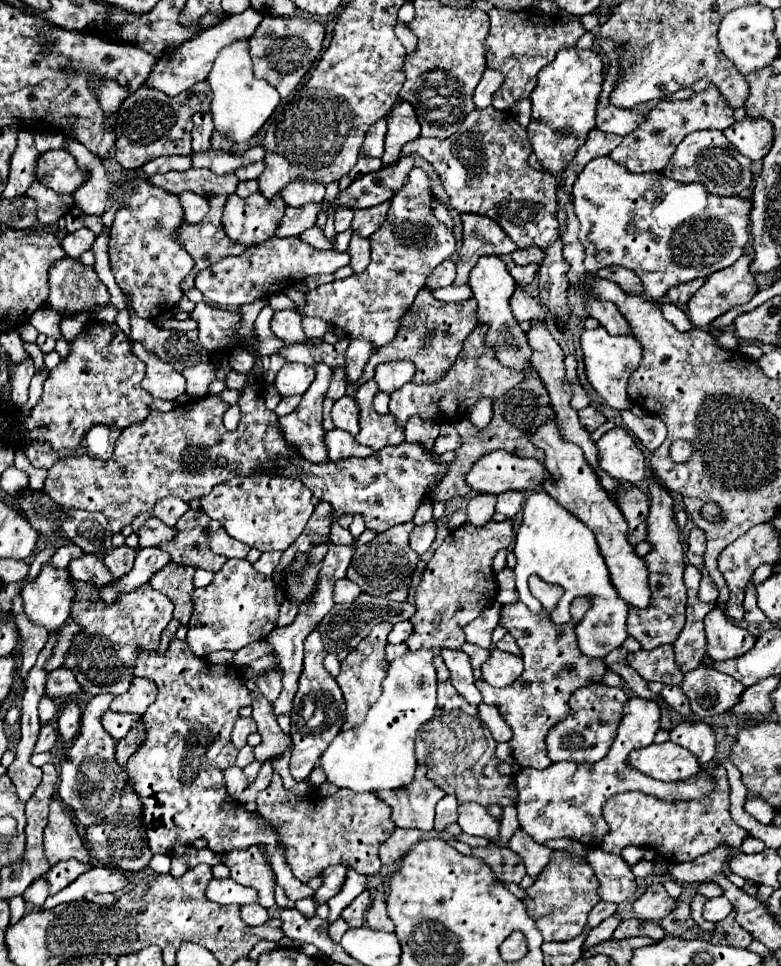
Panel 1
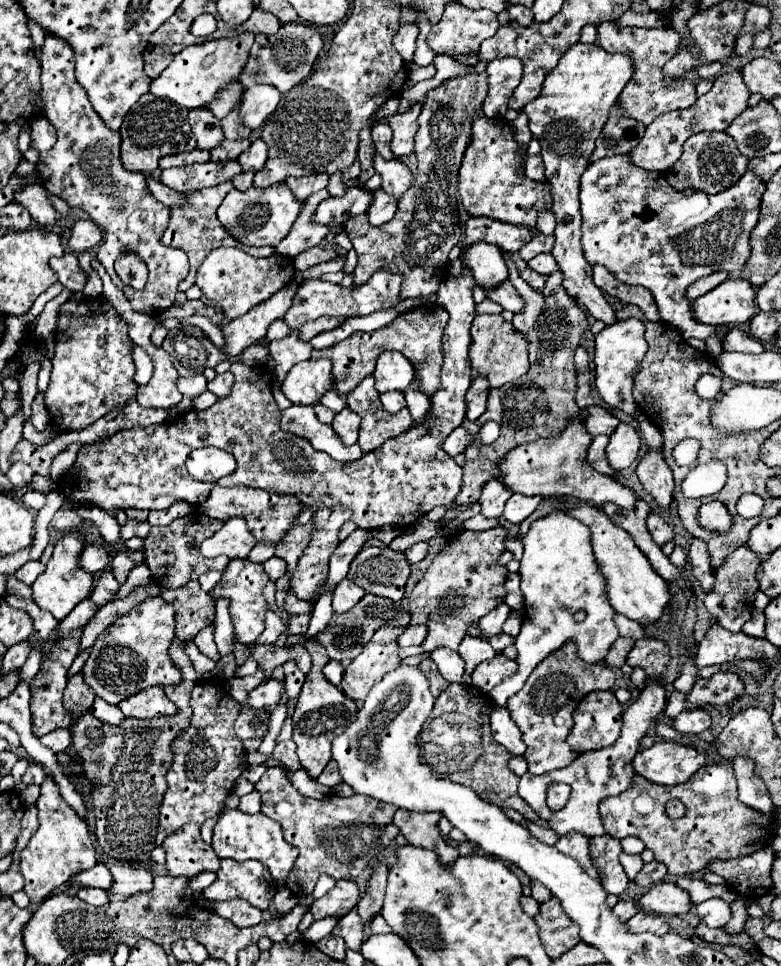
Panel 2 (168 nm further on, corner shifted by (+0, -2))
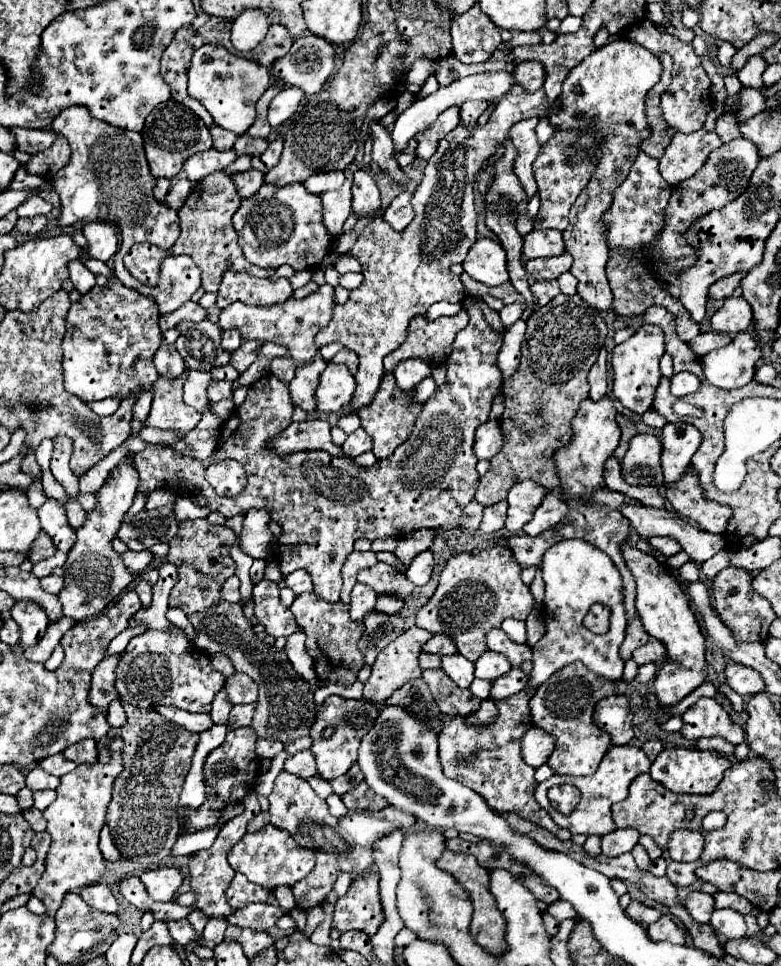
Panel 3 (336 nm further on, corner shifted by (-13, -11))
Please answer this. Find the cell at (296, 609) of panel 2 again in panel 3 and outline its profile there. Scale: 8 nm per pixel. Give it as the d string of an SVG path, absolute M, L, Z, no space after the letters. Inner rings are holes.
M303 593L293 601L291 611L299 627L307 635L305 647L307 647L309 657L313 659L313 669L321 685L355 683L359 669L365 665L363 653L359 651L359 639L363 635L363 621L353 621L349 617L349 605L343 605L341 601L325 603L321 597L313 593Z

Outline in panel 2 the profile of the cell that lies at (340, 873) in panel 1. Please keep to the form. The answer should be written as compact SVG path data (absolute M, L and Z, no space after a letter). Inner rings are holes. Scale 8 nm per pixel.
M336 880L336 886L322 898L314 900L310 912L316 920L326 916L344 916L358 902L358 886L354 880Z

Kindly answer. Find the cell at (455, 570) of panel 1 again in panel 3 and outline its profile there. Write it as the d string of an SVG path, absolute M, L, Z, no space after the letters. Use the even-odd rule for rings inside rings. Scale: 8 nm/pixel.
M487 547L477 555L459 553L453 555L439 577L439 587L433 597L419 609L415 625L449 635L459 653L469 661L477 661L485 653L485 631L501 627L509 617L527 619L533 611L533 595L521 581L521 567L513 559L513 553L503 547Z

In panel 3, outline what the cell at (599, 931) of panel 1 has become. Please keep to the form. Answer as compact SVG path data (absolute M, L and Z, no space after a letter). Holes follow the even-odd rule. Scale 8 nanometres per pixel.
M635 899L629 903L629 907L627 907L625 911L627 911L629 917L633 917L635 921L641 921L641 923L645 923L645 925L655 923L655 921L661 917L661 913L659 913L657 909L647 907L647 905L643 905L643 903L635 901Z

